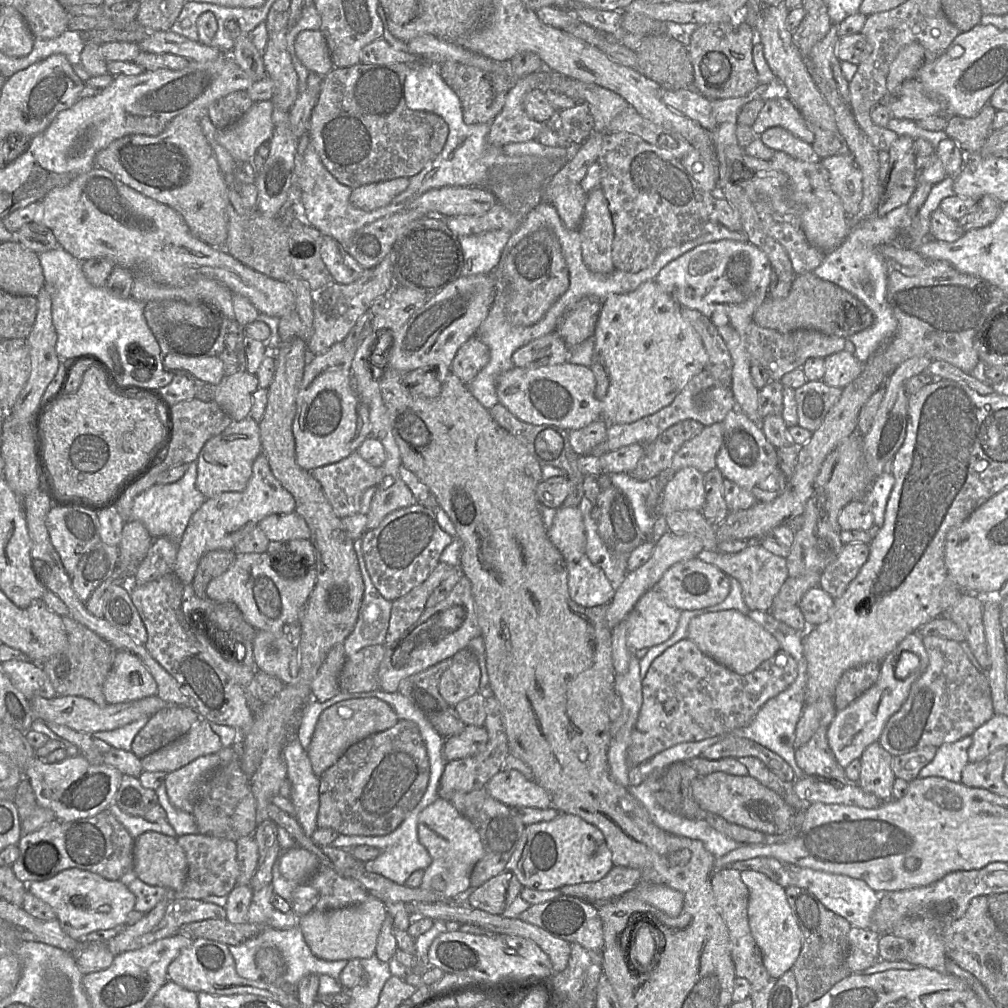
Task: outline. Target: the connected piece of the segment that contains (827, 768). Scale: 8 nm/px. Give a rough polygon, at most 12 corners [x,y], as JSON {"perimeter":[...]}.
{"perimeter":[[819,728],[795,749],[804,776],[847,781],[829,747],[827,728]]}

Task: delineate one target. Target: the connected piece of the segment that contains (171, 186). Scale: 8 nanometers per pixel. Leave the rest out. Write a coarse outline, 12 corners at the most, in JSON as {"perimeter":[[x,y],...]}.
{"perimeter":[[199,119],[133,134],[95,167],[225,246],[229,185]]}

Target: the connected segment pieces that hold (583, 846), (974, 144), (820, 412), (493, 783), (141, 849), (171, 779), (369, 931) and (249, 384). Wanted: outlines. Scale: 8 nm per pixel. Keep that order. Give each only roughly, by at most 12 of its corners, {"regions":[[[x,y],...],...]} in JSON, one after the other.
{"regions":[[[559,813],[525,825],[506,864],[541,891],[613,867],[603,833]],[[988,104],[972,118],[950,115],[944,130],[964,153],[977,153],[993,131]],[[822,380],[794,389],[798,425],[816,431],[842,389]],[[516,769],[485,787],[509,807],[553,807],[550,794]],[[145,832],[134,840],[139,880],[183,887],[187,859],[177,837]],[[200,756],[164,779],[171,804],[192,813],[198,790],[221,765]],[[385,903],[313,909],[298,925],[316,957],[376,953]],[[248,372],[225,376],[215,400],[233,422],[250,417],[259,388]]]}

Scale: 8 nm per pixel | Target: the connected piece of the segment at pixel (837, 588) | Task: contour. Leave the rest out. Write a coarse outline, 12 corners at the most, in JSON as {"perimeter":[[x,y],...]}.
{"perimeter":[[845,544],[821,574],[819,586],[843,595],[867,561],[870,546]]}

